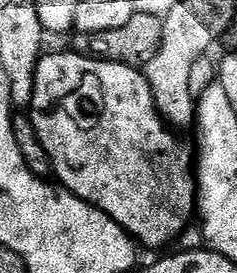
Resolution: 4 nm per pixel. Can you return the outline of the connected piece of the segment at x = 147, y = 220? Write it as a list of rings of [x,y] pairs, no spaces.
[[[70,49],[60,52],[59,55],[43,54],[36,65],[34,92],[28,114],[36,129],[36,137],[40,137],[40,145],[44,145],[44,153],[48,153],[50,158],[53,178],[65,190],[88,201],[88,205],[98,207],[104,213],[108,213],[108,217],[112,217],[112,221],[116,221],[116,225],[120,225],[130,234],[130,238],[134,240],[135,244],[142,246],[143,243],[146,247],[166,247],[173,239],[180,238],[182,230],[189,225],[190,218],[195,218],[198,206],[195,156],[192,154],[191,148],[189,151],[184,144],[174,140],[175,132],[171,130],[159,113],[156,101],[152,97],[152,89],[148,85],[145,74],[139,68],[110,63],[106,59],[95,59],[85,53],[75,53]]]

